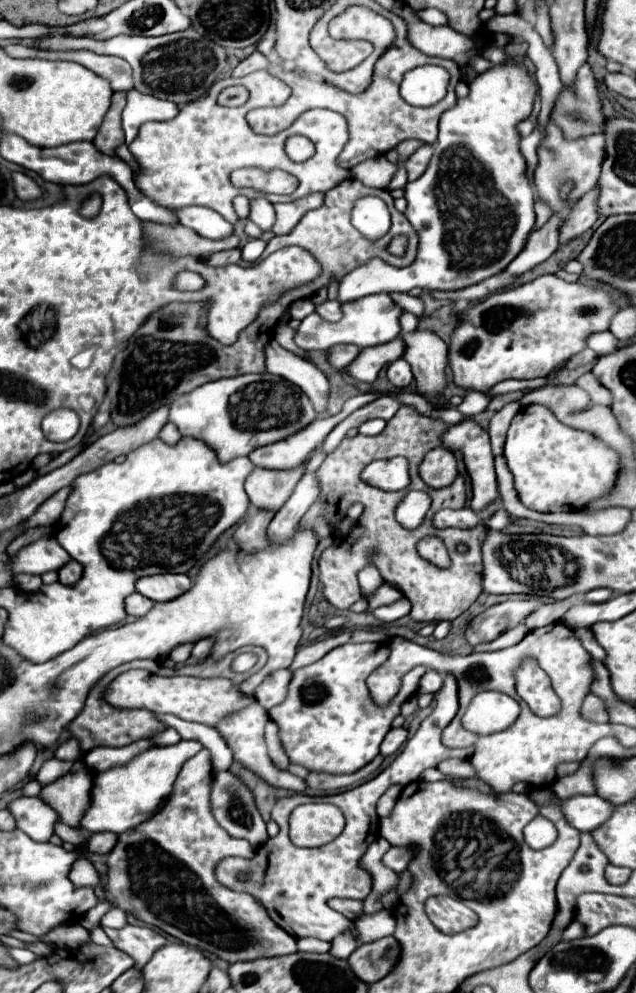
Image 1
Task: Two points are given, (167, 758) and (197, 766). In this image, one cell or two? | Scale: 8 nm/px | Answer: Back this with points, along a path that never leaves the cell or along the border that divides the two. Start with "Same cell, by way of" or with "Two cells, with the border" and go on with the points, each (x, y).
Two cells, with the border (144, 822), (151, 819), (164, 806), (165, 800), (168, 800), (171, 795), (173, 784), (177, 779), (180, 769), (187, 760), (196, 756), (202, 748)

